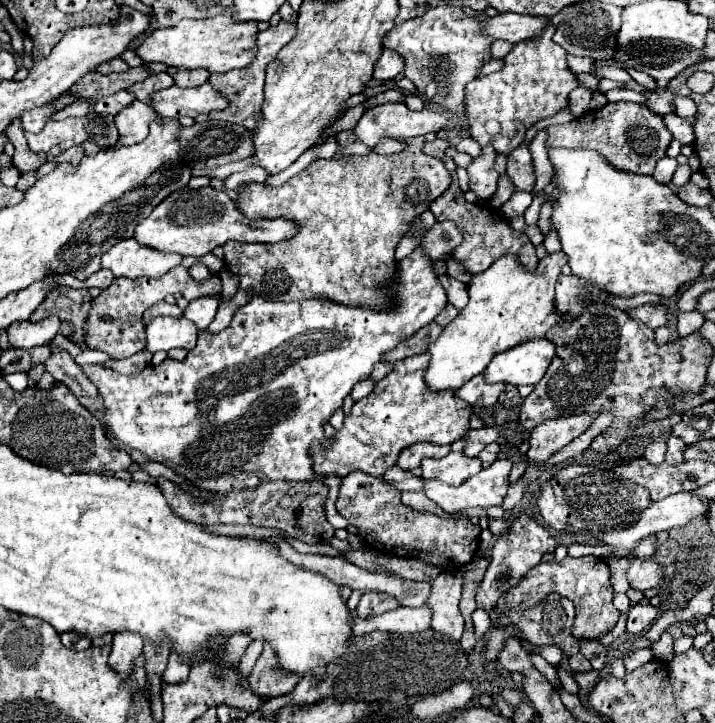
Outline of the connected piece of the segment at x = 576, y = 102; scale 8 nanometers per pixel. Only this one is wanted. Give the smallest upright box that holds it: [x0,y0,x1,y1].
[568,85,592,117]

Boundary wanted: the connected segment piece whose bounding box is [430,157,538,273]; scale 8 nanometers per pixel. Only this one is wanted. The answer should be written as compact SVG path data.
M450 157L444 159L444 165L448 169L448 173L452 175L452 183L448 187L448 191L444 195L440 195L432 205L430 205L430 211L436 215L436 221L454 221L456 227L462 231L464 235L464 243L458 245L454 249L454 259L458 259L470 273L482 273L486 271L498 257L506 255L506 253L516 253L522 263L534 271L536 265L538 265L538 257L536 257L536 251L534 251L534 245L528 241L526 235L522 237L516 237L516 233L510 229L510 225L504 221L504 217L500 213L492 213L488 209L482 209L478 207L476 203L468 203L464 197L462 197L462 191L458 187L458 179L456 179L456 165Z

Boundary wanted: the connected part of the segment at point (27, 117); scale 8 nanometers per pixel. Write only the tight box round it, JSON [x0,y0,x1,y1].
[20,107,54,133]

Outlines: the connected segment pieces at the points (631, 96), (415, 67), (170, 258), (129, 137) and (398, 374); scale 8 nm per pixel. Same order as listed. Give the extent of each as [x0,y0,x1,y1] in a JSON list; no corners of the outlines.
[[606,89,646,105],[384,5,494,115],[102,239,182,277],[116,101,160,145],[312,351,472,477]]

